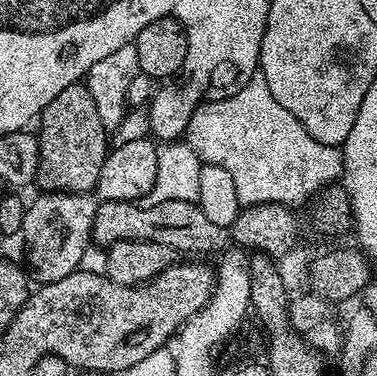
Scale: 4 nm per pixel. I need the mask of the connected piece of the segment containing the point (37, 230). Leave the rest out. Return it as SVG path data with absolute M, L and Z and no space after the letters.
M137 138L121 147L112 148L100 169L99 181L93 193L67 194L44 192L26 206L21 239L25 241L27 262L32 278L38 283L59 281L80 268L80 263L92 242L92 226L100 202L140 202L154 188L158 169L158 146L150 138Z

